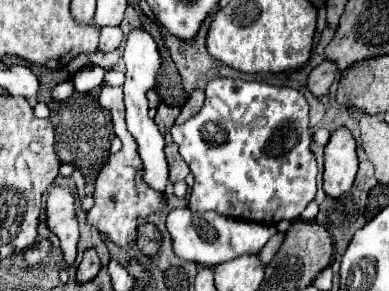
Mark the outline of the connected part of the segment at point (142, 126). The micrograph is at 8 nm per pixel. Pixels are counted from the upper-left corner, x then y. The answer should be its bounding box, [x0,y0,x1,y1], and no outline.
[124,28,168,192]

